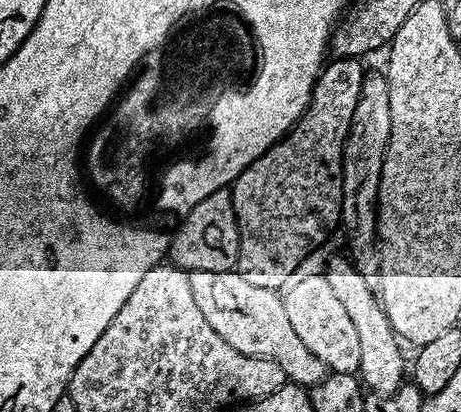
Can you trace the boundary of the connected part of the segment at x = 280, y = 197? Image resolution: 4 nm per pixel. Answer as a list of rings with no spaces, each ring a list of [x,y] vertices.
[[[357,57],[334,60],[322,66],[309,106],[292,131],[231,185],[239,229],[236,270],[252,284],[273,291],[284,288],[301,262],[341,223],[345,139],[361,100],[366,68]]]

